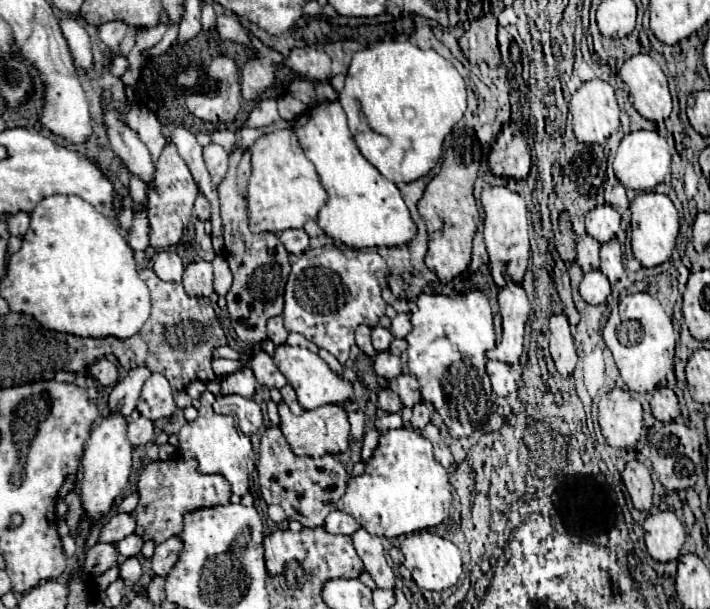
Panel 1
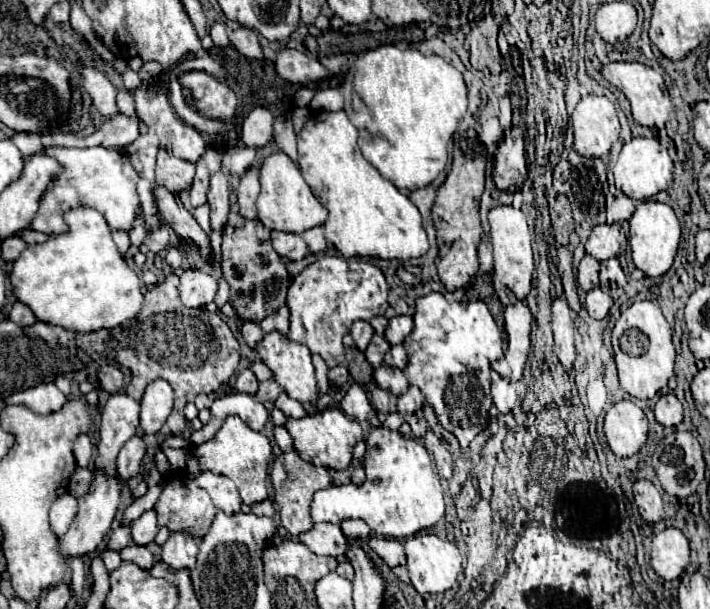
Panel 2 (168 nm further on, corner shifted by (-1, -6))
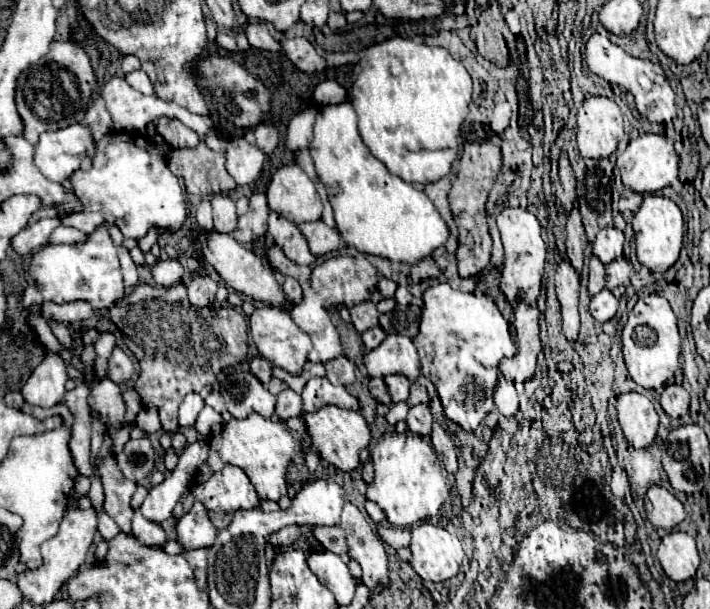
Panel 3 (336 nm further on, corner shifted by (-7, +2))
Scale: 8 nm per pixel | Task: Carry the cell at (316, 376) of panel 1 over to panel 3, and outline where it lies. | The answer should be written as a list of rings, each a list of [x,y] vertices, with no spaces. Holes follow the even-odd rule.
[[[263,307],[255,309],[255,313],[249,317],[249,327],[251,327],[251,337],[259,349],[259,353],[271,361],[273,365],[289,371],[291,375],[301,375],[305,363],[307,363],[307,353],[311,349],[311,339],[307,333],[303,333],[291,319],[291,315],[285,309],[277,307]]]

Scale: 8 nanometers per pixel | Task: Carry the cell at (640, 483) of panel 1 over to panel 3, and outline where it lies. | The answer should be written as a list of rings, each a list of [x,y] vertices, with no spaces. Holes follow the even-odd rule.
[[[651,485],[645,493],[647,501],[647,519],[653,527],[671,529],[683,521],[685,509],[683,505],[661,485]]]

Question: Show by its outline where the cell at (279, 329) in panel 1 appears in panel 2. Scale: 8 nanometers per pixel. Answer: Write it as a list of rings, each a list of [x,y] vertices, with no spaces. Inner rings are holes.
[[[283,305],[281,309],[273,311],[269,317],[265,317],[265,321],[261,321],[261,327],[263,327],[263,333],[281,331],[283,335],[287,335],[287,331],[289,331],[289,307]]]

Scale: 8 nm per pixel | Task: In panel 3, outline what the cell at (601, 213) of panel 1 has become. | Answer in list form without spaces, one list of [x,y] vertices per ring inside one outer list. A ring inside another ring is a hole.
[[[605,227],[597,233],[597,239],[593,243],[593,255],[597,255],[605,265],[613,259],[621,257],[623,251],[623,231],[617,227]]]

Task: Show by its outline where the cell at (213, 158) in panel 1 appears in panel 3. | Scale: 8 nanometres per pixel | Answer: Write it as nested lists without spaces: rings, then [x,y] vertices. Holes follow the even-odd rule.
[[[221,193],[221,195],[213,195],[211,205],[213,205],[215,229],[221,233],[231,233],[231,229],[235,229],[235,225],[237,225],[235,201],[229,195]]]

